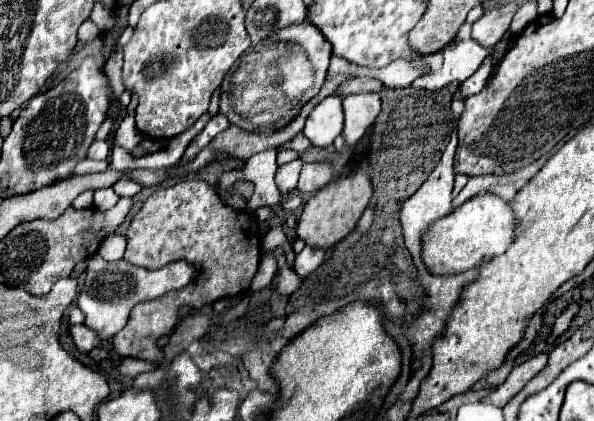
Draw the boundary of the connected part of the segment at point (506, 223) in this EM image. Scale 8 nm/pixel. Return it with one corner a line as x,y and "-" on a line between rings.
494,193
476,195
426,231
422,259
432,273
464,273
472,267
478,267
484,259
502,255
512,245
518,225
520,219
508,201

